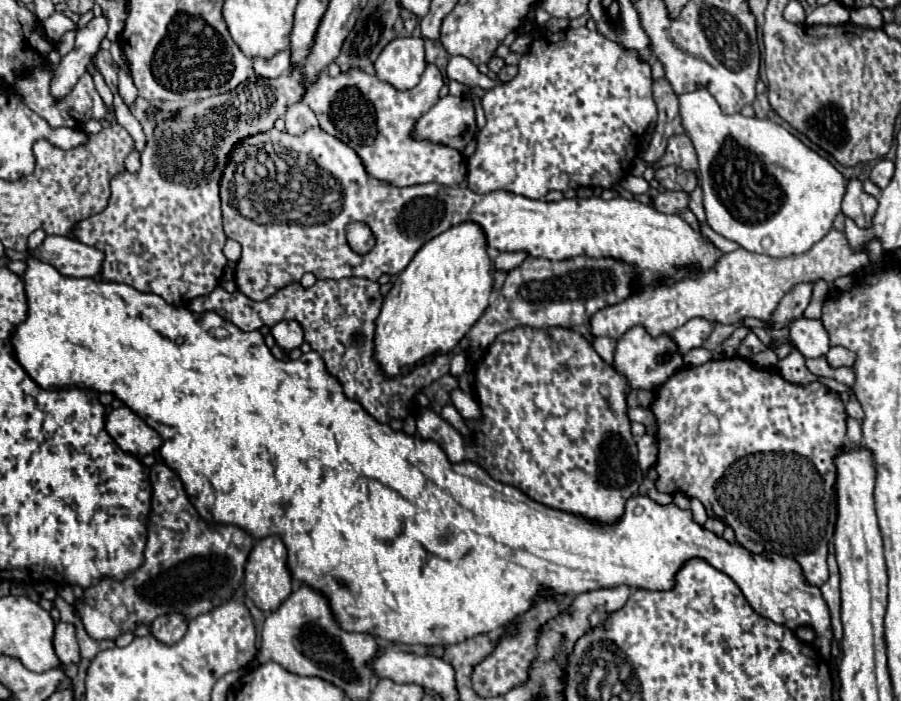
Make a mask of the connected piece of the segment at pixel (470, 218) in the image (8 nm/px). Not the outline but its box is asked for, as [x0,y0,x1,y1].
[221,126,721,300]

